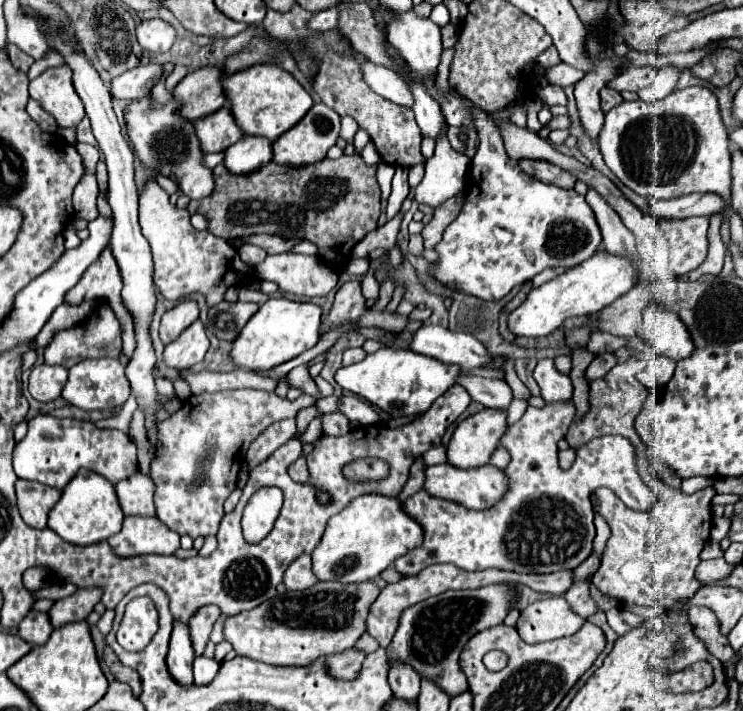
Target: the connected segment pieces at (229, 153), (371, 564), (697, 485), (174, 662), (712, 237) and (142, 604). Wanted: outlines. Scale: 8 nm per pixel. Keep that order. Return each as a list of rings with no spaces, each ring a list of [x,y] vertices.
[[[241,138],[225,150],[225,166],[233,174],[249,174],[271,160],[273,144],[267,138]]]
[[[379,494],[359,496],[327,522],[327,530],[311,554],[313,574],[319,582],[359,584],[375,580],[385,568],[393,566],[401,554],[419,546],[421,538],[421,526],[401,510],[399,498]]]
[[[695,476],[695,477],[688,478],[687,480],[682,480],[681,491],[683,493],[685,492],[686,494],[693,494],[710,485],[713,486],[713,484],[714,484],[713,478],[711,478],[710,481],[709,477]]]
[[[175,622],[167,652],[167,670],[171,678],[181,686],[193,684],[193,672],[191,672],[193,658],[195,656],[193,656],[193,646],[189,642],[189,626]]]
[[[714,213],[709,220],[711,220],[711,224],[709,224],[709,254],[707,254],[705,262],[703,262],[697,270],[691,270],[689,274],[685,274],[685,280],[699,280],[703,274],[718,276],[719,272],[721,272],[721,268],[723,268],[725,244],[723,244],[721,234],[719,234],[719,228],[721,228],[721,214]]]
[[[133,598],[117,630],[117,642],[125,650],[143,650],[157,632],[159,614],[151,598]]]

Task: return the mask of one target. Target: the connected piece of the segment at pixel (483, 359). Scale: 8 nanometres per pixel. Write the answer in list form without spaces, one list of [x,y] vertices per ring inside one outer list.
[[[423,324],[415,330],[413,340],[405,348],[437,358],[445,364],[457,364],[461,370],[483,368],[483,364],[491,360],[485,346],[471,334],[451,332],[449,328],[433,324]]]

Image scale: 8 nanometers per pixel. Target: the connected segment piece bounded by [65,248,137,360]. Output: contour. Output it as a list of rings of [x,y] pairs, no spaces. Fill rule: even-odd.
[[[105,248],[101,252],[101,256],[97,258],[97,262],[93,262],[93,266],[89,266],[89,270],[85,270],[85,274],[81,276],[81,282],[77,282],[77,286],[73,286],[67,292],[65,302],[79,304],[79,302],[91,300],[91,298],[107,299],[125,330],[122,332],[122,350],[125,358],[131,360],[137,340],[133,334],[133,322],[121,302],[121,288],[123,288],[123,284],[121,284],[119,266],[113,258],[113,252],[109,248]]]

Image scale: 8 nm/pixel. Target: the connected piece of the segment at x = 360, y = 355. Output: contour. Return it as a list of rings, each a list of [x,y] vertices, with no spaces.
[[[349,348],[349,350],[345,350],[345,354],[343,354],[343,366],[349,366],[349,364],[355,364],[355,362],[361,362],[363,358],[365,358],[363,348]]]

